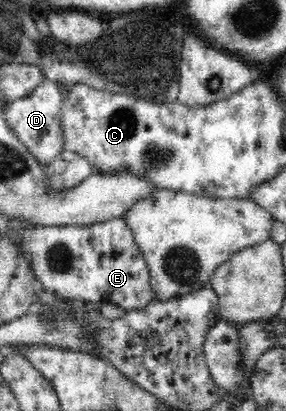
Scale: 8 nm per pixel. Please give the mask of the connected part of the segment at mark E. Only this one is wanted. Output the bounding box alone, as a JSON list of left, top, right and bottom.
[17,218,154,311]

